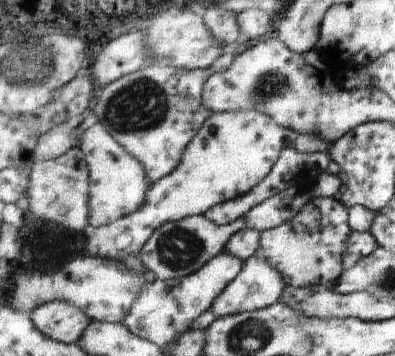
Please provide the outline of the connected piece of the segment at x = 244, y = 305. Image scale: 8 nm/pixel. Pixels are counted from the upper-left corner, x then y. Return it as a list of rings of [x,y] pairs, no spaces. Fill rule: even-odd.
[[[255,254],[251,258],[244,260],[244,267],[236,275],[234,281],[213,303],[212,314],[215,318],[225,317],[231,314],[261,310],[272,306],[279,301],[281,292],[285,287],[285,281],[280,271],[273,267],[265,257]]]

